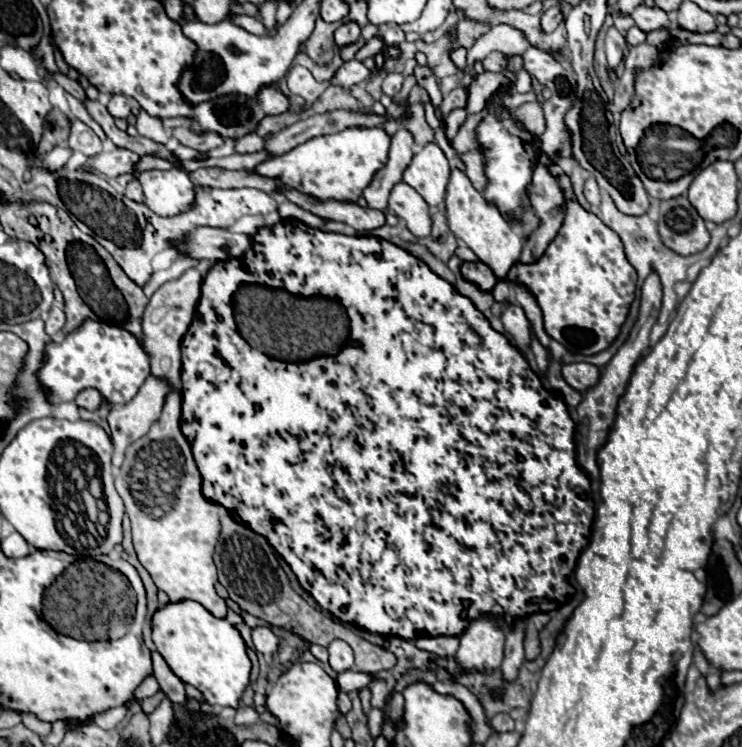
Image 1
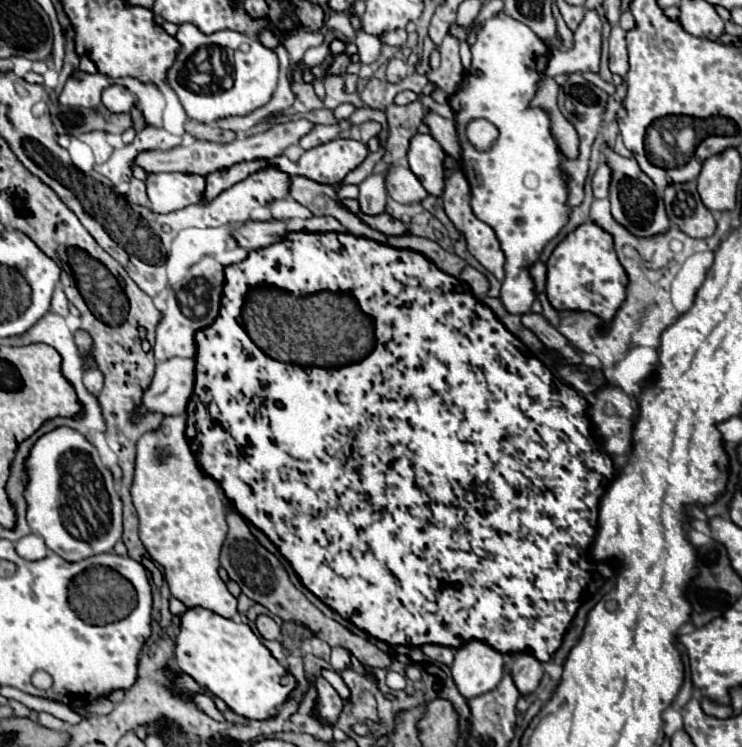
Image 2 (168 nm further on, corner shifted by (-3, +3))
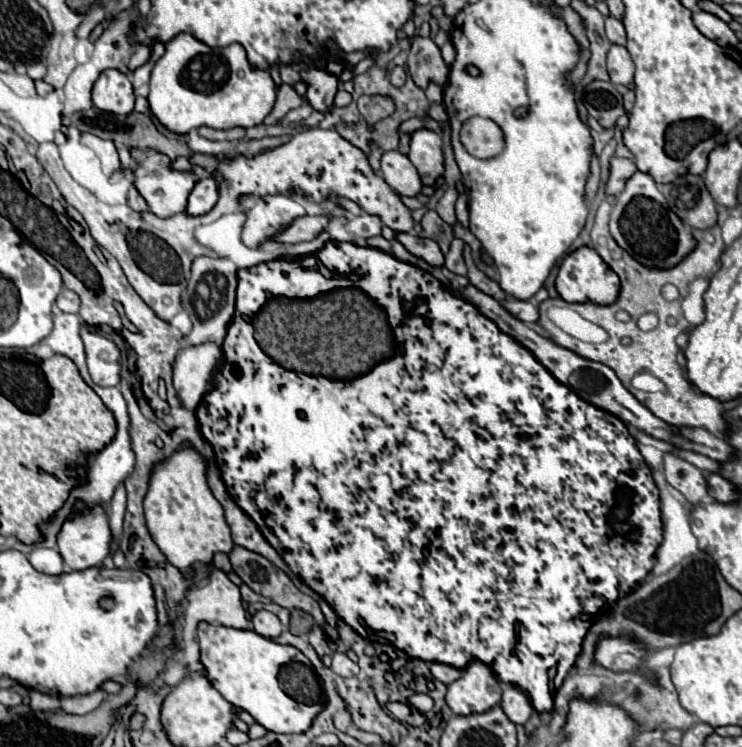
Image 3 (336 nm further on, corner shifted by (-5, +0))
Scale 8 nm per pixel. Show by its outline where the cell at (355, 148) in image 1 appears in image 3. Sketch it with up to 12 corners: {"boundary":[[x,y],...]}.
{"boundary":[[201,179],[185,213],[205,215],[219,199],[213,179]]}

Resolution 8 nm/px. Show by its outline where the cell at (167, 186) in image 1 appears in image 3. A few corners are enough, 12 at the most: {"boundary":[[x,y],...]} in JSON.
{"boundary":[[167,155],[137,163],[135,187],[157,217],[185,211],[199,177]]}

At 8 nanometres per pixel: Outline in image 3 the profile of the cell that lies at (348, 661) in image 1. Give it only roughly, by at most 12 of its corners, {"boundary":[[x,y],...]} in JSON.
{"boundary":[[333,653],[331,669],[341,677],[359,673],[359,665],[345,653]]}

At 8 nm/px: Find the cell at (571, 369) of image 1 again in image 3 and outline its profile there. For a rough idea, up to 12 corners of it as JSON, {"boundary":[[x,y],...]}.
{"boundary":[[507,297],[501,305],[523,323],[539,317],[533,301]]}

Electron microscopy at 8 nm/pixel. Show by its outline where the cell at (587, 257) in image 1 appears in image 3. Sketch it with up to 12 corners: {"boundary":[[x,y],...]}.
{"boundary":[[589,247],[559,265],[555,287],[569,303],[609,305],[619,277]]}

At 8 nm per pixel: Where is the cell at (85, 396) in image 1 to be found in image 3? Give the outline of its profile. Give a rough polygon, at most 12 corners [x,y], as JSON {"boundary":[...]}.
{"boundary":[[81,331],[93,381],[115,387],[121,355],[103,335]]}

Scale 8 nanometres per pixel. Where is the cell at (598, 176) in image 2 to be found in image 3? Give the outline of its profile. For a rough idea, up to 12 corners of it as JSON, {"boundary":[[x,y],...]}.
{"boundary":[[611,159],[607,195],[619,195],[631,173],[631,159]]}

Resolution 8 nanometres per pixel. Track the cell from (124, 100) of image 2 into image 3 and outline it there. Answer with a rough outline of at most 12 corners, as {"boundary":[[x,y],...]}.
{"boundary":[[105,69],[93,85],[97,109],[131,113],[131,81],[119,69]]}

